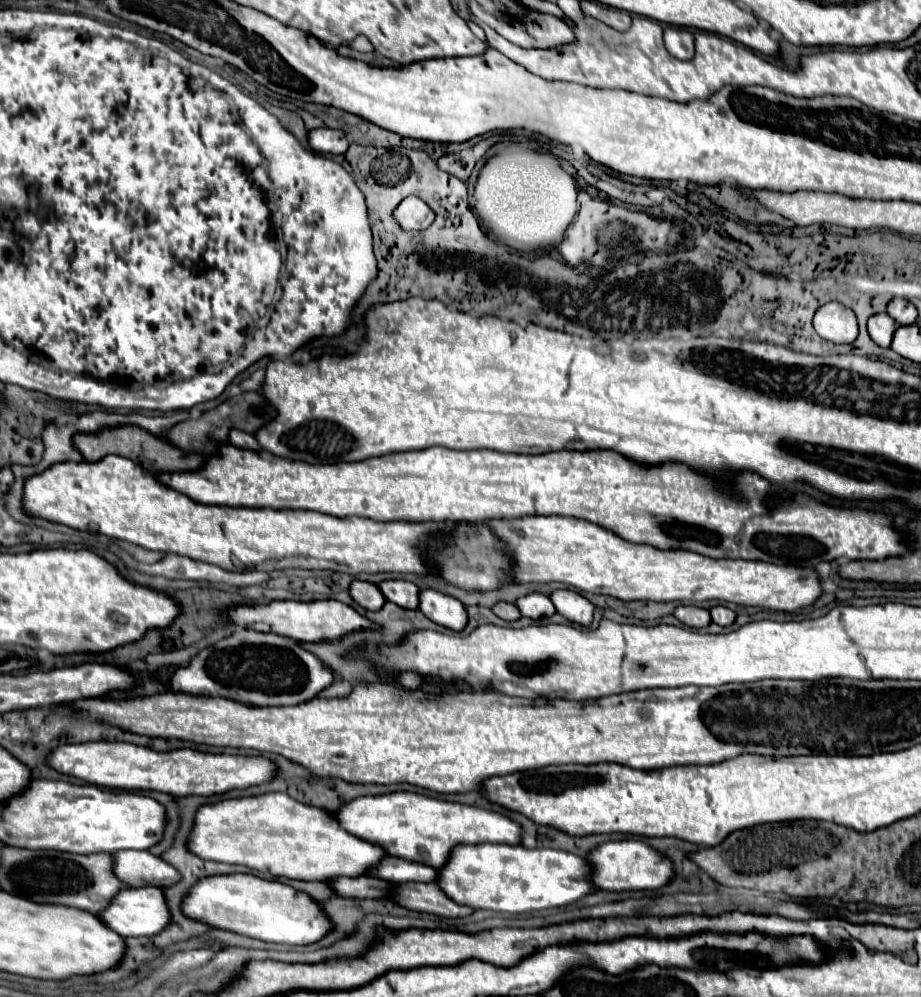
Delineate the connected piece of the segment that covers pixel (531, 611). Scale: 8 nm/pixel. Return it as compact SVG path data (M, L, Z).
M529 594L529 596L519 598L515 604L519 606L519 610L521 610L523 616L533 618L533 620L555 614L555 606L553 606L551 598L545 596L545 594Z

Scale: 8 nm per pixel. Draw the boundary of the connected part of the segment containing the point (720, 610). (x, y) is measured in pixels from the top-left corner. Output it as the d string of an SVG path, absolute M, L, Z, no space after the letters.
M715 606L715 608L711 608L711 618L713 618L713 622L719 624L719 626L731 626L733 620L735 620L735 616L737 616L737 614L735 614L733 610L725 608L725 606Z

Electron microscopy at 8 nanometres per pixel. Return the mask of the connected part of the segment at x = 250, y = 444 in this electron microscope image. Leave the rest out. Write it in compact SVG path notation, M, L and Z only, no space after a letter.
M233 428L233 430L229 432L229 444L237 446L237 448L251 448L251 450L259 450L257 440L253 440L253 436L251 436L251 434L247 434L247 432L243 432L243 430L237 430L237 428Z

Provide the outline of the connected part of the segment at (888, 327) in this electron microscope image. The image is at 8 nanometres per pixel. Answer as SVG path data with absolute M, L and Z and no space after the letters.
M887 312L873 314L867 322L867 330L869 330L871 340L879 346L885 346L885 348L891 344L895 328L897 328L897 324L895 324L895 320L891 320L891 316Z

